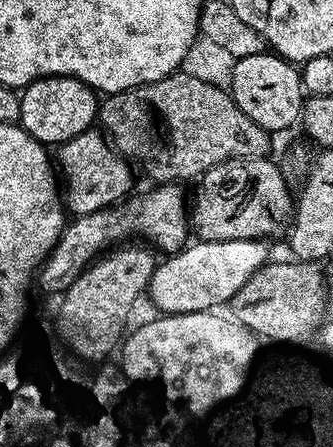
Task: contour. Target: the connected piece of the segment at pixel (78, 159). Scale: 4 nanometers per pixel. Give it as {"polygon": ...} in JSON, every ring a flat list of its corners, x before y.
{"polygon":[[92,129,81,133,67,143,58,144,57,151,61,191,65,196,66,210,72,216,78,217,101,211,104,207,118,204,124,197,132,194,132,164,115,150,111,139,102,130]]}

